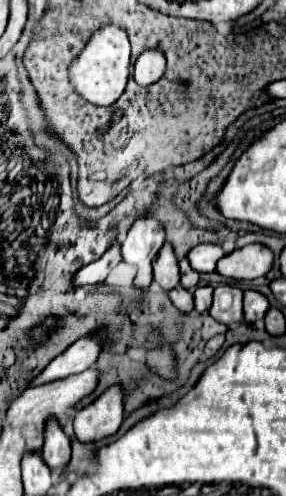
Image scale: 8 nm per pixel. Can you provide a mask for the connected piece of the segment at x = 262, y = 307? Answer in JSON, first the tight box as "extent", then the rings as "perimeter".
{"extent":[243,291,269,323],"perimeter":[[[245,291],[245,297],[243,297],[243,319],[247,323],[255,323],[259,319],[265,317],[269,309],[269,301],[263,293],[259,291]]]}

